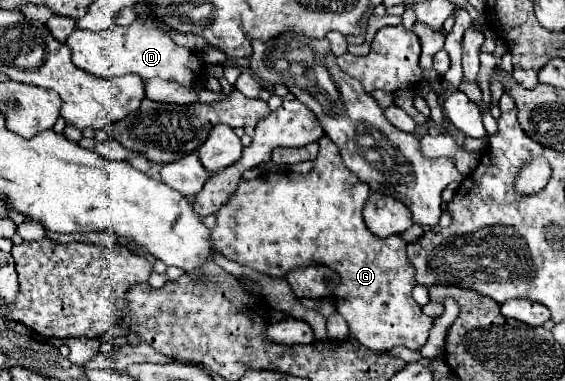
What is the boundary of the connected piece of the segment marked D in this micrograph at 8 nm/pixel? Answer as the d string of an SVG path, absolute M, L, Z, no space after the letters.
M136 20L128 28L112 26L104 32L74 30L68 36L66 46L72 52L72 62L80 70L86 70L86 72L100 76L100 78L116 78L116 76L124 76L124 74L134 72L142 80L162 78L162 80L172 80L172 82L178 82L186 88L192 88L192 82L202 72L200 58L192 50L174 44L174 40L168 34L164 34L162 30L158 30L152 22L138 22Z

